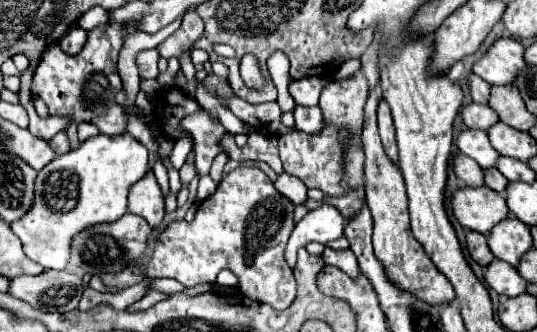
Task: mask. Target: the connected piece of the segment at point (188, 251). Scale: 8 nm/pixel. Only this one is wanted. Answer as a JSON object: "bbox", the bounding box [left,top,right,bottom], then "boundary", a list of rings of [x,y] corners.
{"bbox":[145,166,295,310],"boundary":[[[241,166],[229,172],[217,186],[215,194],[201,202],[193,222],[183,220],[169,224],[169,228],[159,236],[159,244],[151,262],[145,266],[145,274],[149,278],[175,278],[185,288],[191,288],[203,282],[213,284],[219,270],[227,268],[237,276],[239,290],[247,298],[255,302],[265,302],[275,310],[285,310],[295,298],[293,270],[285,262],[285,246],[291,230],[295,228],[293,210],[295,204],[275,190],[273,182],[265,176],[263,170],[259,170],[257,166]]]}

